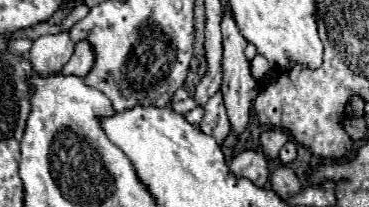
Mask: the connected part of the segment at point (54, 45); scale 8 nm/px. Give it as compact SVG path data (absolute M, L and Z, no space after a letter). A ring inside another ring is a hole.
M68 32L62 34L48 34L34 40L30 48L30 62L38 76L46 74L58 74L64 64L70 60L74 52L74 44L70 42Z

